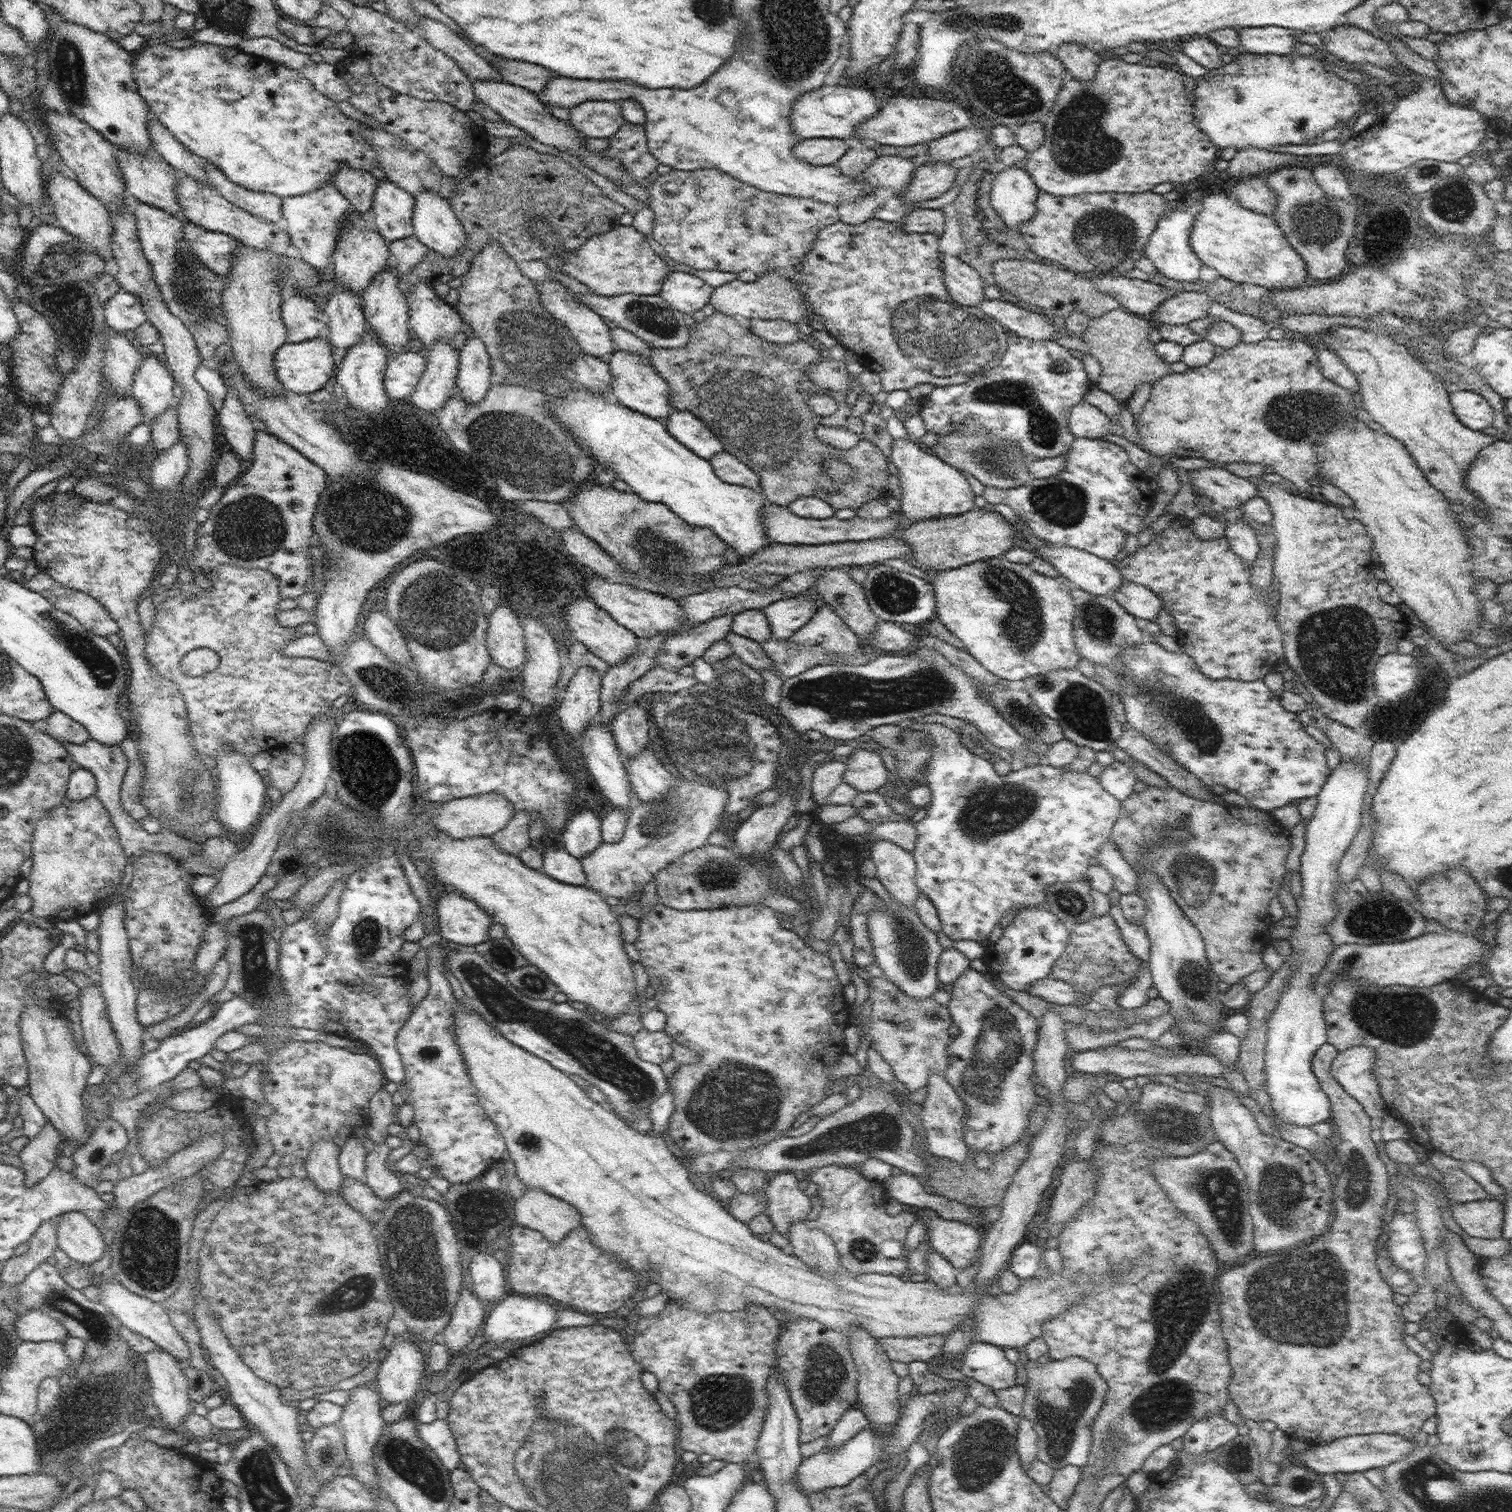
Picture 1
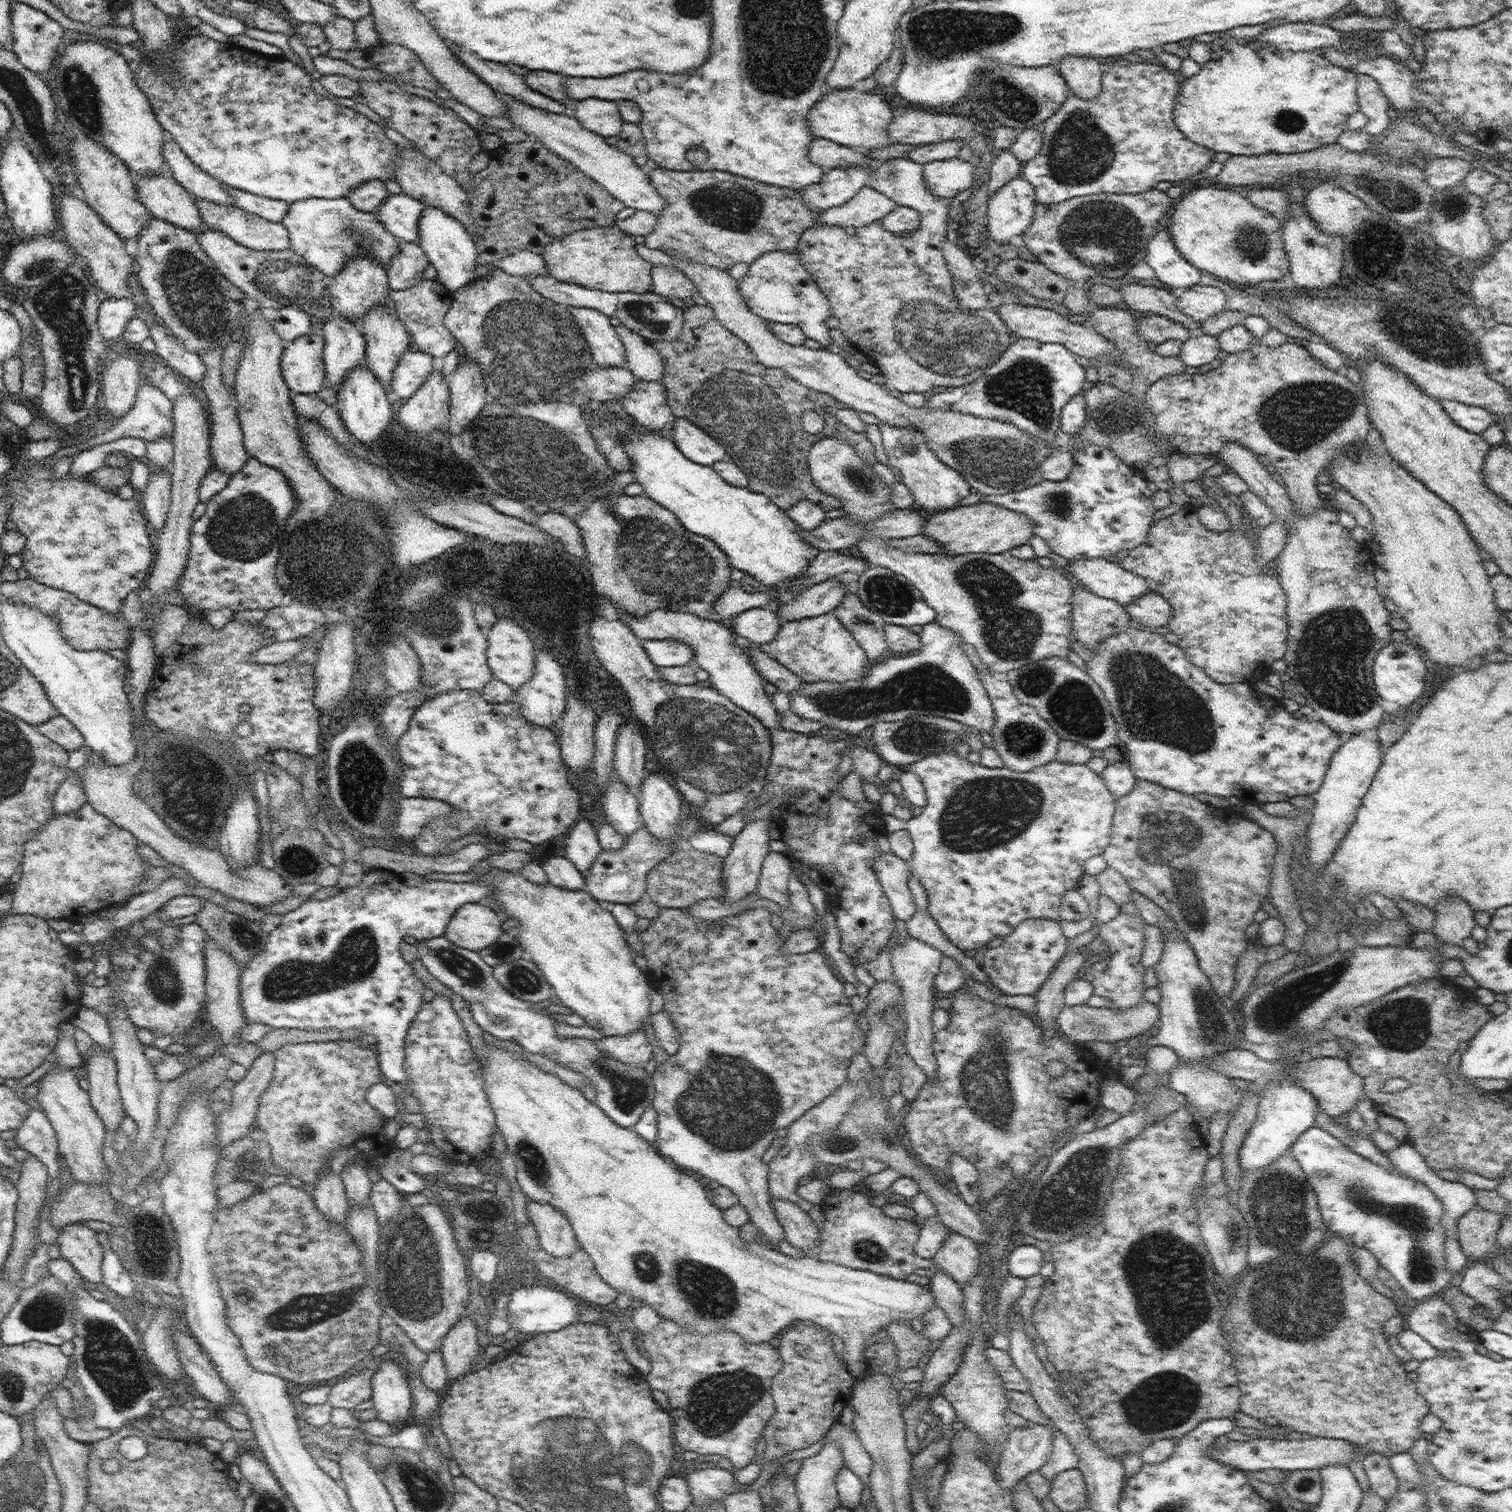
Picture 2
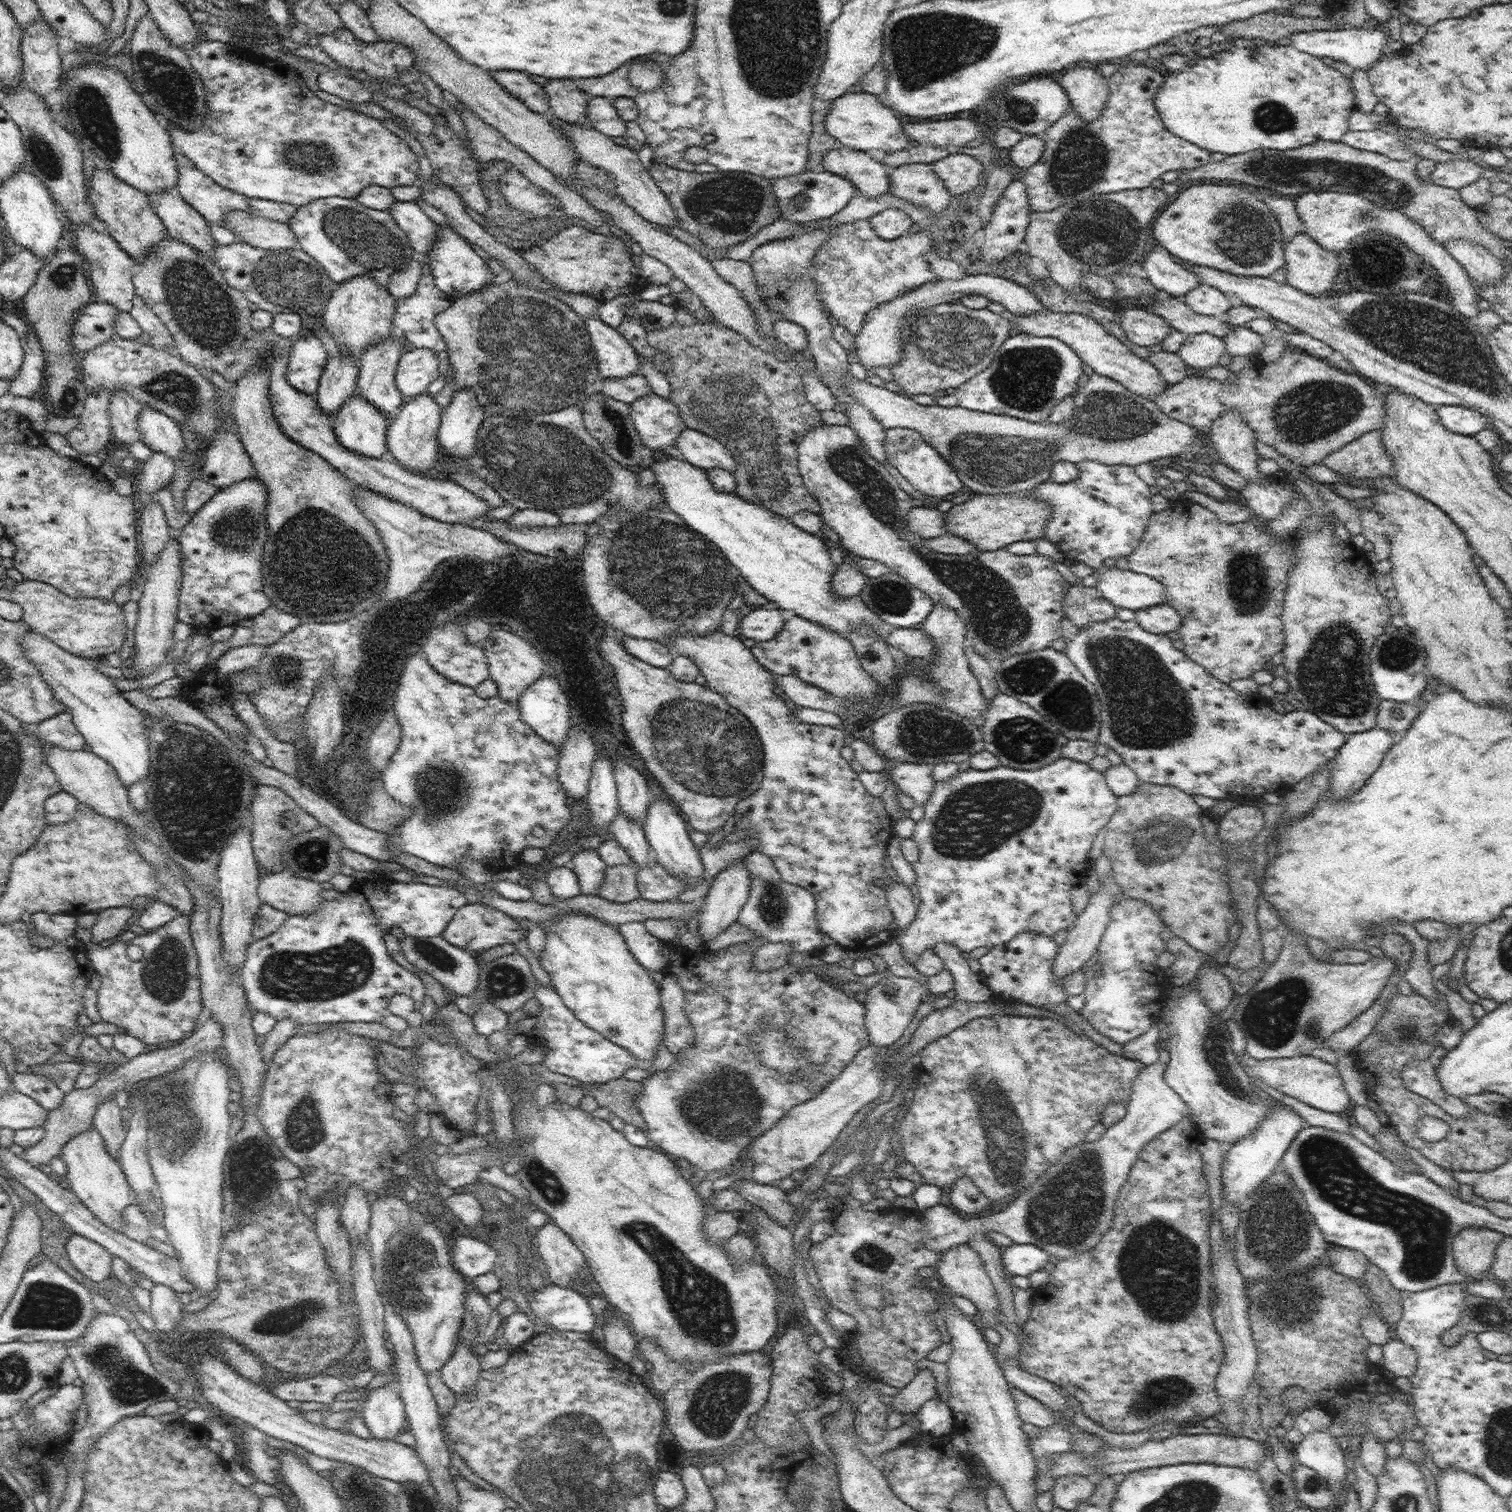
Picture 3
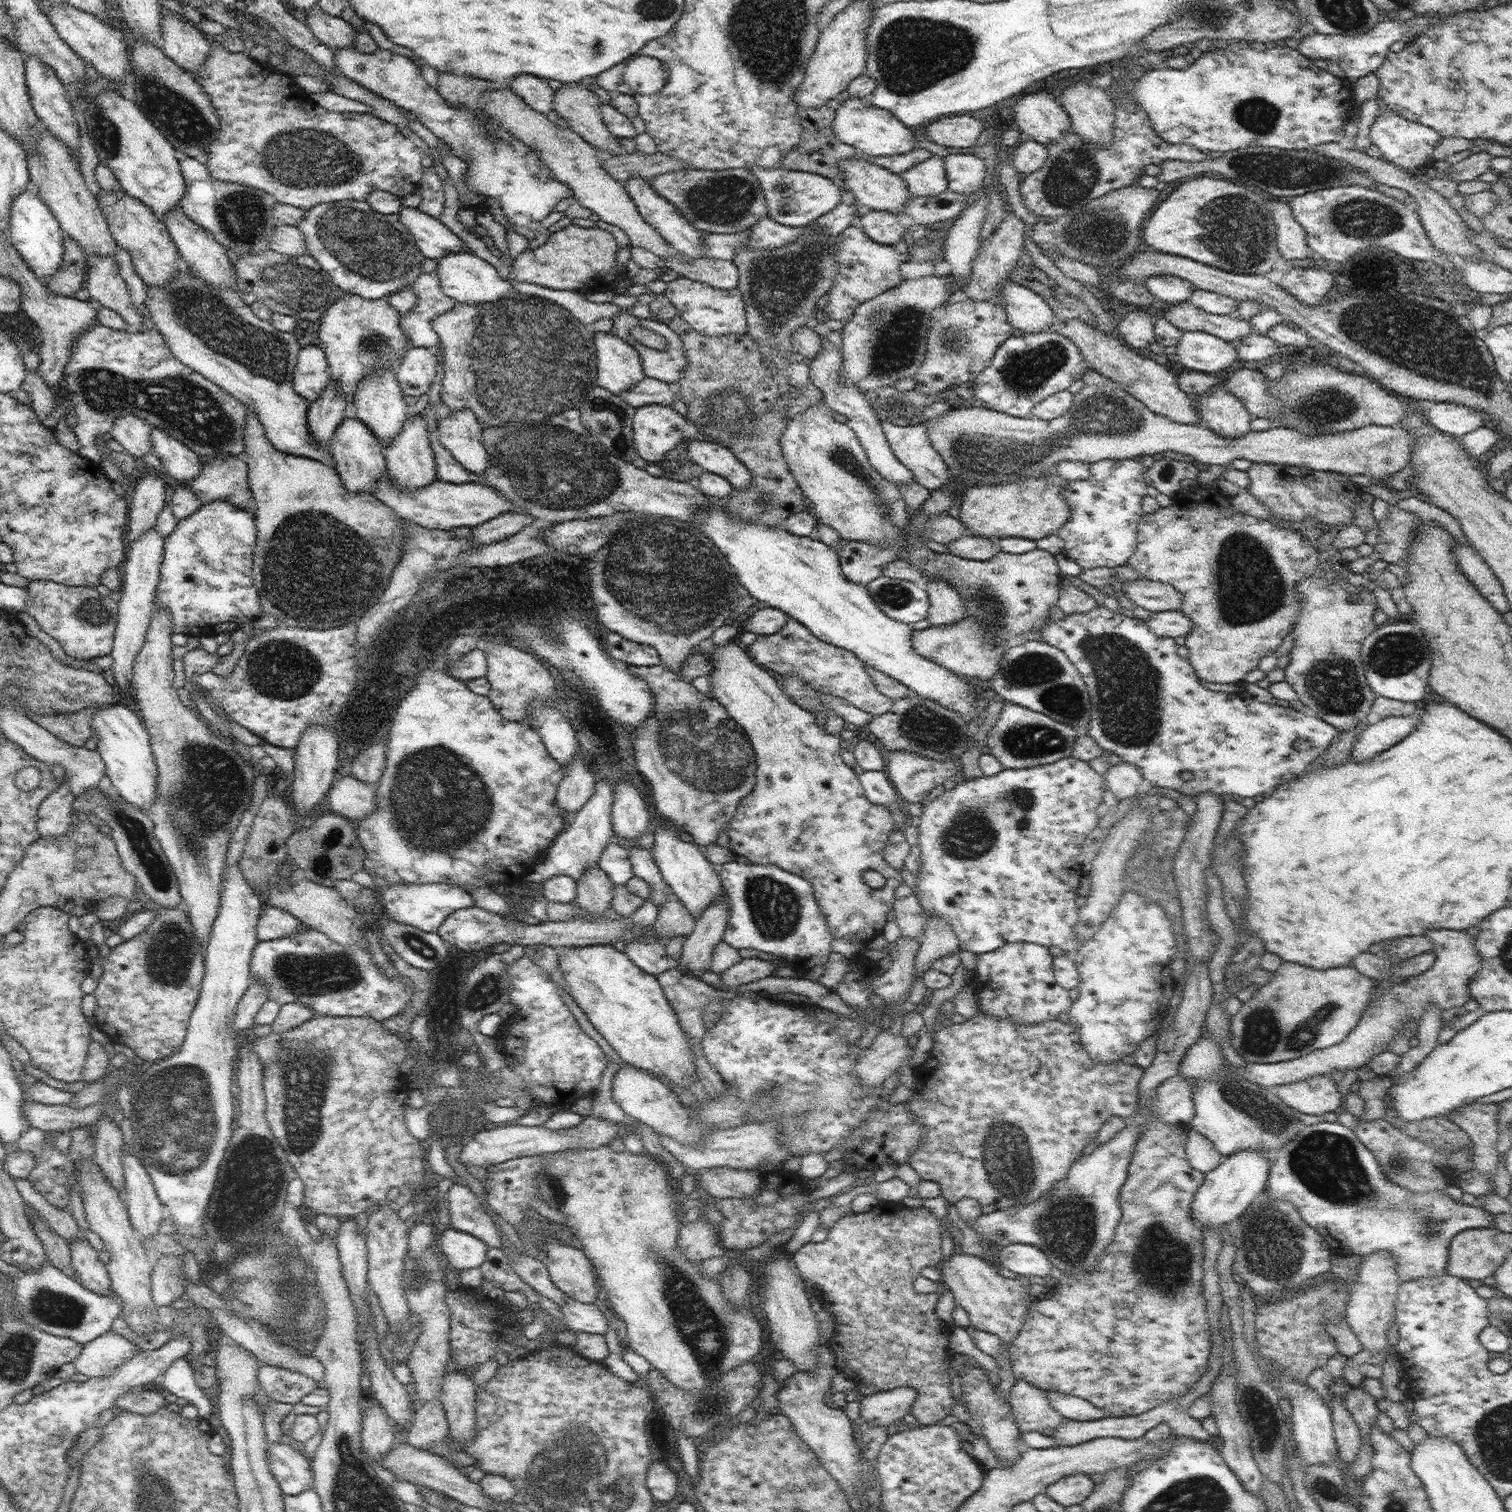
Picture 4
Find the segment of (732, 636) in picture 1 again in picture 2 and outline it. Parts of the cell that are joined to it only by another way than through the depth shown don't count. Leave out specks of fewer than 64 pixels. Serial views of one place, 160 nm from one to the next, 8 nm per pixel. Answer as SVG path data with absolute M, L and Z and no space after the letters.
M758 645L752 646L747 650L751 654L752 665L768 682L784 693L798 692L802 688L802 680L792 671L788 671L780 662L774 658L768 658Z

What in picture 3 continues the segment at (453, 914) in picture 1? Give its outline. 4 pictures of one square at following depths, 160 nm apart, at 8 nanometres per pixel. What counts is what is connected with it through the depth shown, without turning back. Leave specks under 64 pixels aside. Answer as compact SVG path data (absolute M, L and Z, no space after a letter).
M468 904L462 909L456 911L452 920L448 923L442 936L454 946L458 946L461 949L469 950L470 952L480 953L493 946L510 943L515 945L517 942L526 939L529 930L520 928L518 919L514 919L488 904Z

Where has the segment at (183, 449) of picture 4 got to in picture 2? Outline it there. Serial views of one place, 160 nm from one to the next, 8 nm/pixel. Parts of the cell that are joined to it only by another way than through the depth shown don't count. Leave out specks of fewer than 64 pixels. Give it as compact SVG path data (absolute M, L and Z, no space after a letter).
M143 380L137 390L137 397L135 403L130 407L130 410L126 413L126 416L118 419L117 427L112 427L112 430L105 432L104 434L97 434L94 438L90 438L88 442L79 443L78 446L63 446L57 452L46 458L46 463L54 466L57 460L64 456L71 456L72 454L78 454L79 452L92 448L95 445L100 445L108 442L112 442L125 436L133 436L136 438L142 438L142 440L153 441L155 438L163 437L165 434L171 434L174 429L173 422L173 402L152 383L146 383Z

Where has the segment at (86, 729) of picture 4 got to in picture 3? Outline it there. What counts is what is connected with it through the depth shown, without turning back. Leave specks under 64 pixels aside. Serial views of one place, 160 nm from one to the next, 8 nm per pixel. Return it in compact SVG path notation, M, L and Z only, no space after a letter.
M69 711L47 718L38 723L35 728L39 738L47 740L47 742L54 746L61 746L66 750L84 748L84 737L75 727Z

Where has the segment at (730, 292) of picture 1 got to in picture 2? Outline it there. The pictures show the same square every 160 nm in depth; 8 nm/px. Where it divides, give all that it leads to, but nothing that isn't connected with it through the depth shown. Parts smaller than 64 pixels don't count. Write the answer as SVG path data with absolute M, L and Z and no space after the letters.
M772 250L761 254L749 265L748 273L744 278L738 281L738 289L744 302L754 314L767 321L796 324L807 338L816 340L823 348L835 348L826 325L826 319L831 316L829 300L813 282L797 251Z

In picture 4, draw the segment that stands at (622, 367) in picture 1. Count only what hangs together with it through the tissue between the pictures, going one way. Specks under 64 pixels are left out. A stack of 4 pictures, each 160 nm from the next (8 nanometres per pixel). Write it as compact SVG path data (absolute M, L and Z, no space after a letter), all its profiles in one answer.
M644 405L635 409L633 417L633 439L638 457L648 462L659 462L664 460L666 452L676 448L677 444L683 442L688 435L696 436L697 428L685 418L680 416L673 405Z

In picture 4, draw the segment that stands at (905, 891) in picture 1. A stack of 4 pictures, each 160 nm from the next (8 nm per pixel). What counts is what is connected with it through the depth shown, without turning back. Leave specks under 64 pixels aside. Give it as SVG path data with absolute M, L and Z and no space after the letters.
M914 893L906 894L905 897L895 900L893 905L895 922L899 926L902 937L910 937L921 942L925 924L921 902Z

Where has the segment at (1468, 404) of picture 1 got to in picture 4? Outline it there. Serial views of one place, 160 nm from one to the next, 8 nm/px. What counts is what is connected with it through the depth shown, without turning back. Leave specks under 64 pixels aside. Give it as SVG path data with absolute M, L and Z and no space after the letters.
M1435 403L1429 411L1428 422L1441 432L1464 437L1483 426L1482 410L1464 404Z

